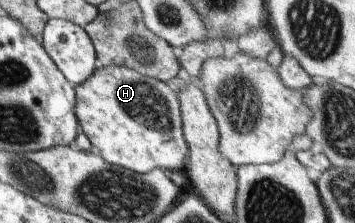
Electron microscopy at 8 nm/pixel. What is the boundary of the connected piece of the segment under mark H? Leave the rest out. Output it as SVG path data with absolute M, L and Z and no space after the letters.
M123 65L95 68L89 78L74 85L76 116L79 130L87 137L100 157L133 173L148 173L153 169L183 171L187 145L182 137L182 118L176 92L163 81L137 73Z

